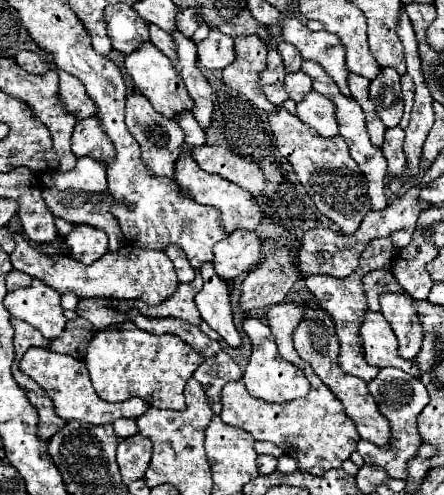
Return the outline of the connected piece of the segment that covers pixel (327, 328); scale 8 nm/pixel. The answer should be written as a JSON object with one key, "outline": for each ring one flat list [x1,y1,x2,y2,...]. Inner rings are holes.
{"outline":[[302,287,298,289,294,295,292,295,292,303,296,307,300,307,304,311,304,317,302,317,302,323,298,323,298,329,294,331,294,347,298,351,298,355,312,365,314,373,332,389,332,393,342,401,344,405,344,411,346,415,356,423,356,429,360,433,362,439,368,439,372,443,378,443,378,445,386,445,388,439,390,439,390,427,388,427,388,421,380,415,372,395,368,393,368,387,366,387,366,381,364,379,358,379,358,377,352,377,352,375,346,375,340,365,338,365,338,353,340,353,340,347,338,347,338,337,336,337,336,327,334,327,334,319,330,317,330,313,326,313,326,309,322,307,306,307,306,299,314,299,314,295,310,293,308,287]]}

